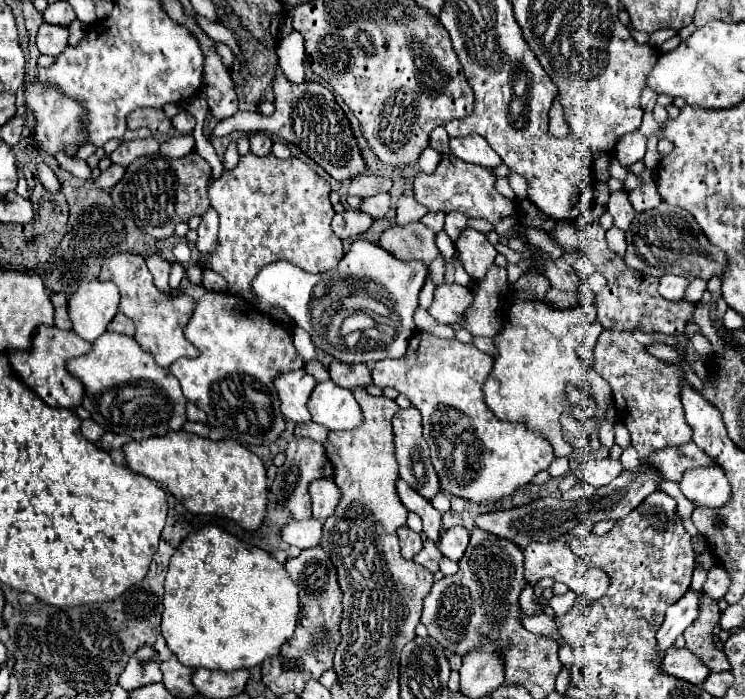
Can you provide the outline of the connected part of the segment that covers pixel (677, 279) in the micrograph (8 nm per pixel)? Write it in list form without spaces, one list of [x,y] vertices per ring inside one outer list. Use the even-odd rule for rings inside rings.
[[[662,276],[658,278],[658,294],[666,300],[680,300],[686,292],[688,280],[682,276]]]

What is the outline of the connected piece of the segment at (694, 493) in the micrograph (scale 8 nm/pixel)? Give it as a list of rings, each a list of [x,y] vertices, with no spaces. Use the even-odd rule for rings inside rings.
[[[700,466],[684,472],[680,482],[682,494],[698,506],[724,506],[728,502],[728,480],[720,466]]]

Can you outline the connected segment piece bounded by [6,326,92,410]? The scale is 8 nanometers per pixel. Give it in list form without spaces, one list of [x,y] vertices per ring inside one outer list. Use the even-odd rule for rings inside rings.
[[[38,326],[36,334],[32,336],[32,348],[30,350],[8,350],[8,364],[16,372],[16,376],[32,388],[32,392],[40,394],[48,406],[56,408],[76,408],[82,402],[84,388],[82,382],[66,370],[66,362],[72,358],[78,358],[86,354],[86,350],[92,350],[90,342],[84,342],[80,336],[76,336],[72,330],[60,330],[56,326]]]

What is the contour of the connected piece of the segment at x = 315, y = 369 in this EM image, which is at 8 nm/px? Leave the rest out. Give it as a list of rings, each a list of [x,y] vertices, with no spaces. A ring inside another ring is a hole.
[[[310,360],[310,362],[304,362],[304,370],[306,370],[310,376],[314,376],[318,382],[324,382],[324,380],[330,378],[330,376],[328,376],[328,370],[326,370],[322,364],[314,364],[312,360]]]

